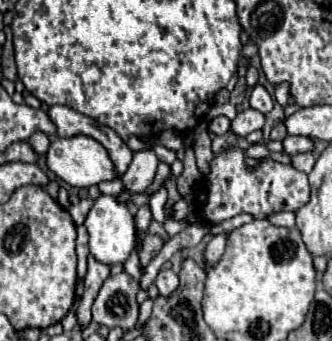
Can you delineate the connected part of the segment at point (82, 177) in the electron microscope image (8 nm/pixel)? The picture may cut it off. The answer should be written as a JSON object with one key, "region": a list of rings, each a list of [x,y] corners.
{"region":[[[75,135],[71,139],[51,141],[49,151],[47,151],[47,167],[57,177],[61,177],[65,183],[79,187],[79,189],[99,185],[103,181],[113,181],[119,177],[115,167],[113,167],[113,161],[109,159],[109,153],[105,151],[105,147],[101,147],[101,143],[97,143],[93,137],[87,137],[87,135]]]}

